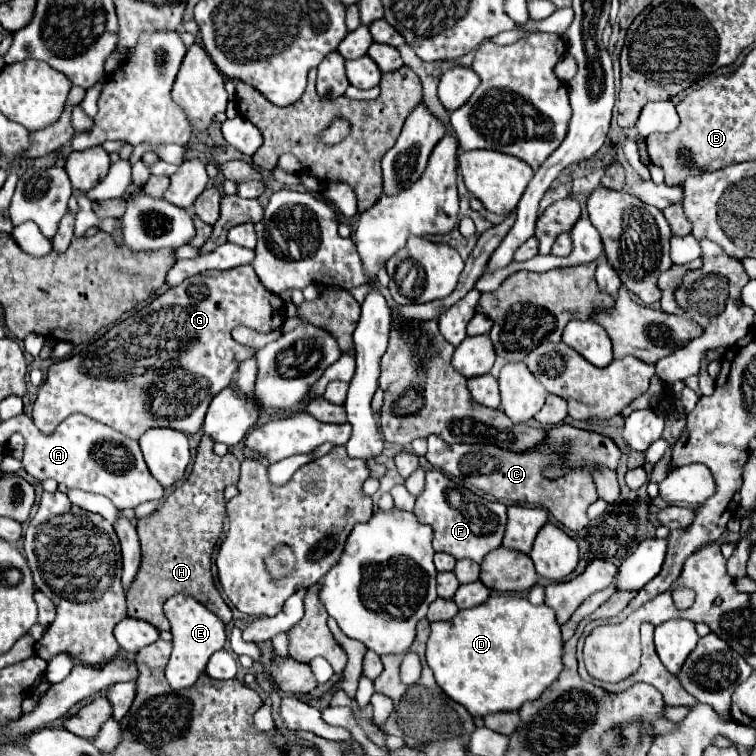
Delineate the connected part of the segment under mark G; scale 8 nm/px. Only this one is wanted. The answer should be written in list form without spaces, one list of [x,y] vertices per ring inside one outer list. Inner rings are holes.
[[[236,266],[226,272],[210,270],[204,274],[196,274],[186,278],[170,292],[160,294],[152,304],[138,310],[128,320],[112,326],[104,336],[82,348],[70,358],[58,360],[48,368],[46,382],[38,390],[38,398],[34,402],[32,420],[44,432],[50,434],[68,414],[84,412],[86,416],[116,428],[118,432],[138,440],[148,428],[174,428],[184,434],[196,434],[202,428],[206,408],[210,400],[230,386],[234,372],[238,370],[240,362],[246,358],[254,358],[256,352],[248,350],[242,344],[236,344],[230,336],[234,326],[251,326],[258,332],[269,332],[271,326],[284,324],[284,302],[268,292],[252,266]],[[126,362],[162,362],[158,368],[148,368],[144,374],[126,374]],[[154,398],[164,398],[164,416],[154,416],[150,412]]]

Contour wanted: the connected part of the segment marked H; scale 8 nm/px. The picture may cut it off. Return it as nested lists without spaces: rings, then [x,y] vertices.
[[[202,436],[200,446],[198,446],[198,458],[194,460],[194,470],[188,476],[188,480],[182,486],[178,486],[156,512],[152,512],[146,518],[140,518],[138,524],[136,524],[138,536],[140,536],[140,546],[142,546],[142,562],[140,562],[140,570],[138,570],[134,582],[126,590],[128,616],[150,622],[156,630],[170,630],[170,628],[166,628],[166,616],[162,612],[164,602],[168,598],[172,598],[174,594],[190,594],[198,602],[202,602],[208,610],[212,610],[224,624],[232,622],[232,610],[222,600],[220,592],[216,590],[211,564],[212,550],[214,550],[214,546],[216,546],[216,542],[222,534],[222,526],[224,526],[222,522],[224,522],[224,516],[226,516],[224,488],[238,482],[238,472],[240,472],[238,458],[230,452],[226,456],[216,456],[214,450],[212,450],[210,438]]]

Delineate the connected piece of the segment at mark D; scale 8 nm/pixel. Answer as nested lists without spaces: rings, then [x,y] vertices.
[[[490,596],[484,604],[460,610],[450,622],[432,622],[426,644],[426,664],[432,668],[436,684],[472,716],[518,710],[524,702],[536,700],[562,670],[562,636],[554,610],[534,606],[518,596]]]

